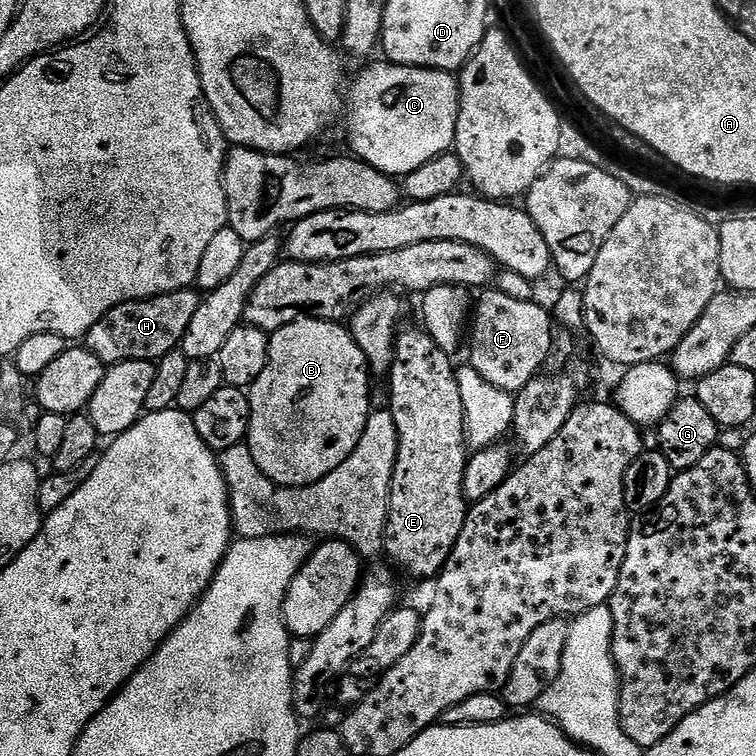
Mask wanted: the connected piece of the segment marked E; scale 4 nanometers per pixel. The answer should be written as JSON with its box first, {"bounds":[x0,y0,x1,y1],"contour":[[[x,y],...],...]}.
{"bounds":[383,326,470,581],"contour":[[[409,326],[401,327],[399,331],[397,331],[396,353],[392,359],[391,373],[387,377],[387,380],[389,379],[388,388],[392,391],[390,411],[394,418],[394,424],[397,427],[397,460],[394,466],[392,485],[389,490],[388,524],[385,526],[383,551],[386,553],[386,556],[389,556],[389,558],[393,560],[391,563],[395,565],[397,569],[405,568],[416,580],[429,579],[428,581],[431,581],[443,572],[446,562],[458,542],[458,534],[462,534],[462,526],[468,521],[470,502],[464,496],[464,475],[466,474],[470,449],[468,446],[468,435],[466,434],[466,414],[462,410],[462,394],[458,391],[458,378],[456,377],[457,365],[455,363],[452,364],[453,357],[449,355],[449,353],[441,350],[438,342],[434,342],[434,338],[430,338],[430,334],[424,331],[423,327],[408,327]]]}

